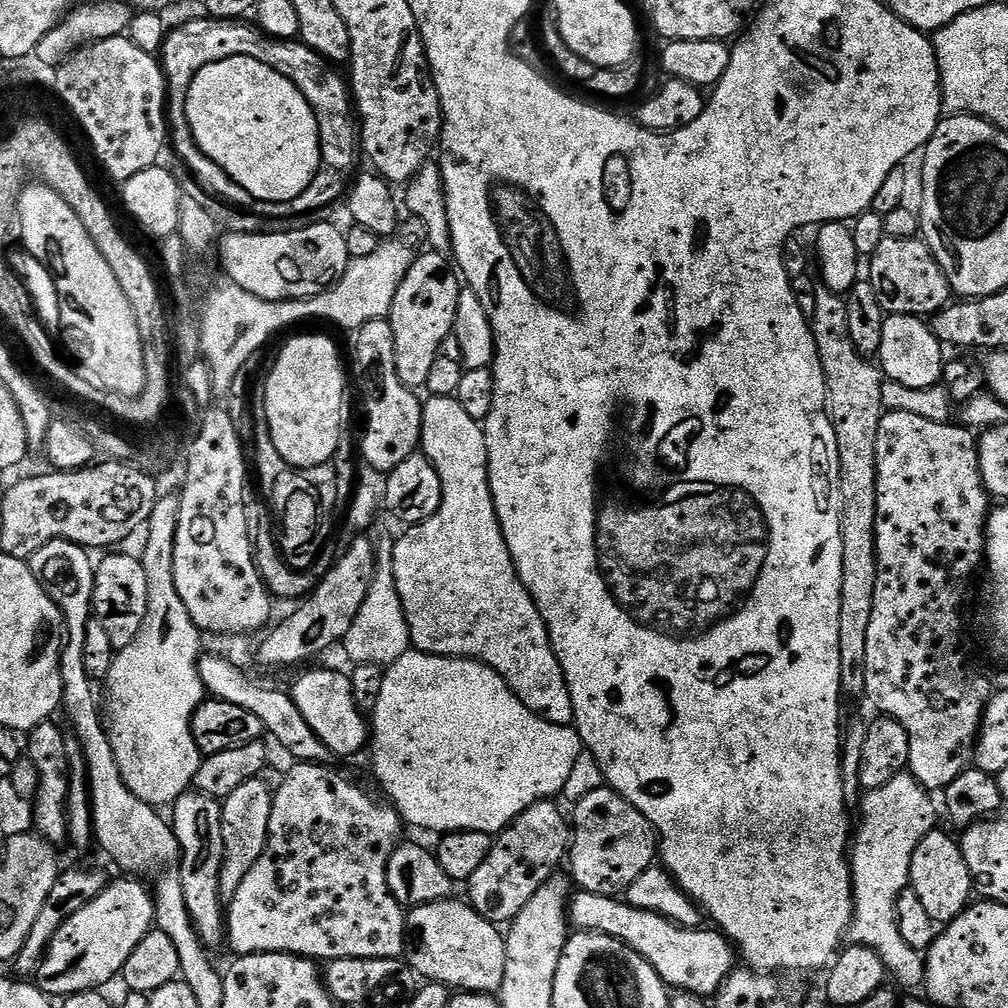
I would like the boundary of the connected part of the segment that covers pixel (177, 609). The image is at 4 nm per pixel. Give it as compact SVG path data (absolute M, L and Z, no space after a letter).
M179 495L159 498L148 519L142 555L148 583L146 618L138 638L117 651L106 681L108 701L102 704L108 741L122 778L135 796L153 806L175 804L183 792L193 787L202 763L202 754L192 737L192 716L206 698L200 677L202 631L191 620L174 584L179 506Z

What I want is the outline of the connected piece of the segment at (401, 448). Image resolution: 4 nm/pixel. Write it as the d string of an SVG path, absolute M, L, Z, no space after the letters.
M387 319L375 320L374 322L366 322L361 326L361 328L355 329L354 335L356 336L352 340L352 368L350 364L350 376L356 379L356 388L360 391L360 396L364 399L364 412L368 415L368 425L364 428L364 441L361 442L360 448L358 444L358 452L362 457L363 463L369 464L382 473L390 473L398 467L406 458L417 455L418 449L420 448L420 435L422 434L422 410L424 405L422 403L421 397L413 389L410 389L404 385L402 378L398 378L398 370L396 369L396 363L394 362L394 330L392 329L391 323Z

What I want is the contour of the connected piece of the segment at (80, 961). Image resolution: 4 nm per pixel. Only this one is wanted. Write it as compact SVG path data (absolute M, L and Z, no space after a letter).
M136 878L113 879L107 888L98 894L98 898L88 901L82 910L75 912L65 924L52 936L40 965L34 973L34 983L41 992L45 992L49 998L67 998L79 992L91 992L103 989L103 984L108 984L112 979L123 973L130 954L146 938L146 934L153 931L156 911L152 905L151 891L143 888L141 881Z

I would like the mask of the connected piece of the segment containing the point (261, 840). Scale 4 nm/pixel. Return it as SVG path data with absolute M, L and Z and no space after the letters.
M264 778L247 780L238 786L229 796L222 800L222 842L224 843L224 861L220 871L220 898L230 902L234 894L238 894L238 886L246 874L250 874L250 866L262 858L262 850L266 850L270 818L272 817L273 789L268 788Z

